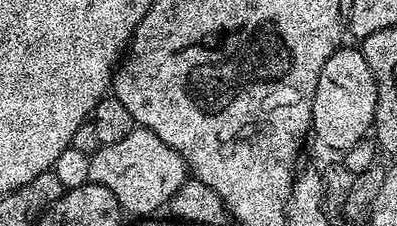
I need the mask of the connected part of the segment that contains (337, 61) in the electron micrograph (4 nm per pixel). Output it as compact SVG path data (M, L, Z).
M339 48L331 59L327 59L327 63L323 63L323 71L319 71L313 104L312 136L317 136L329 149L350 149L355 143L366 140L368 133L365 132L373 129L376 106L375 75L371 75L371 67L367 67L367 59L360 48Z

